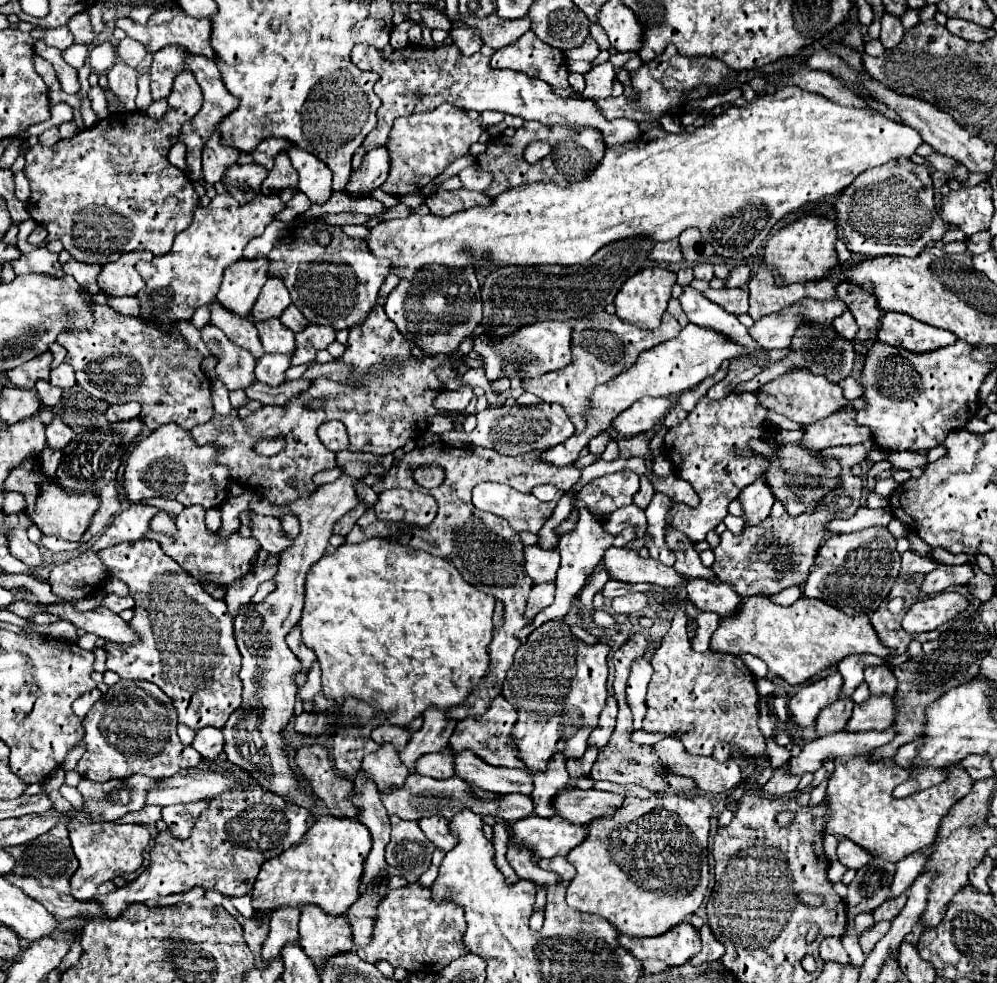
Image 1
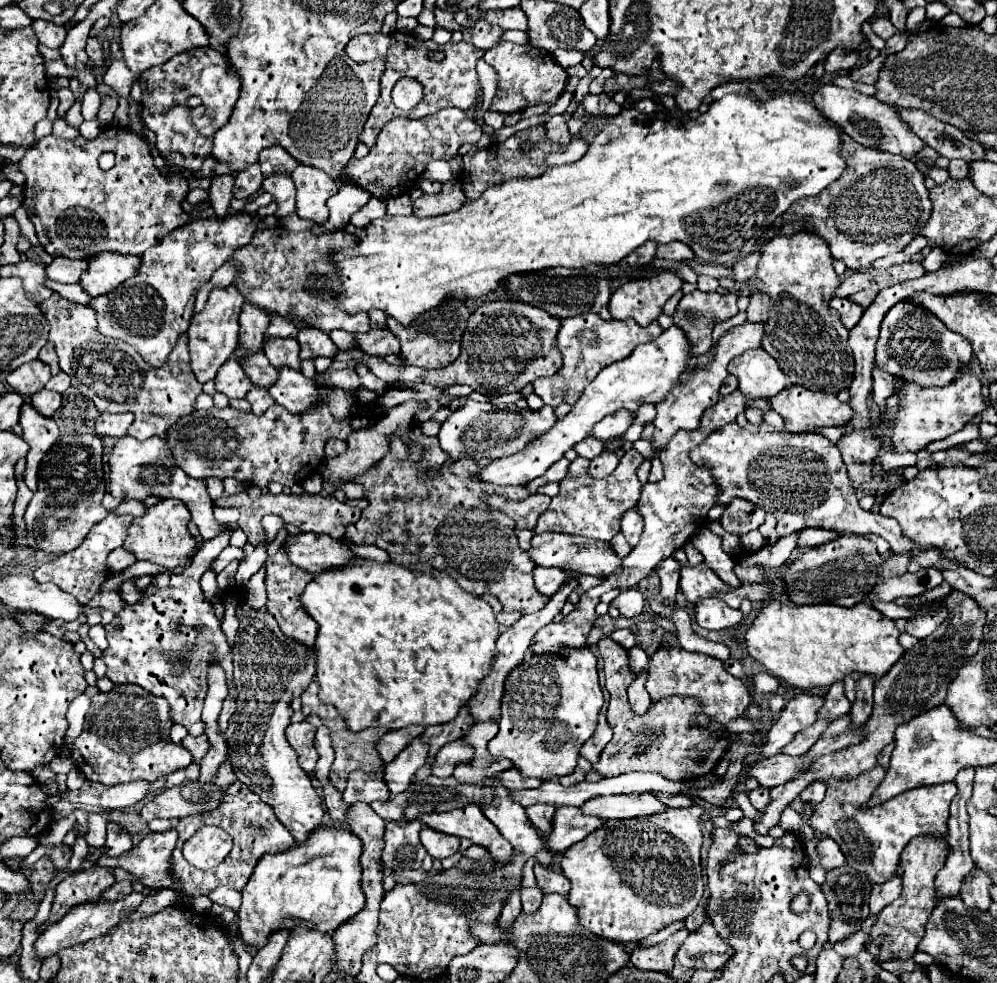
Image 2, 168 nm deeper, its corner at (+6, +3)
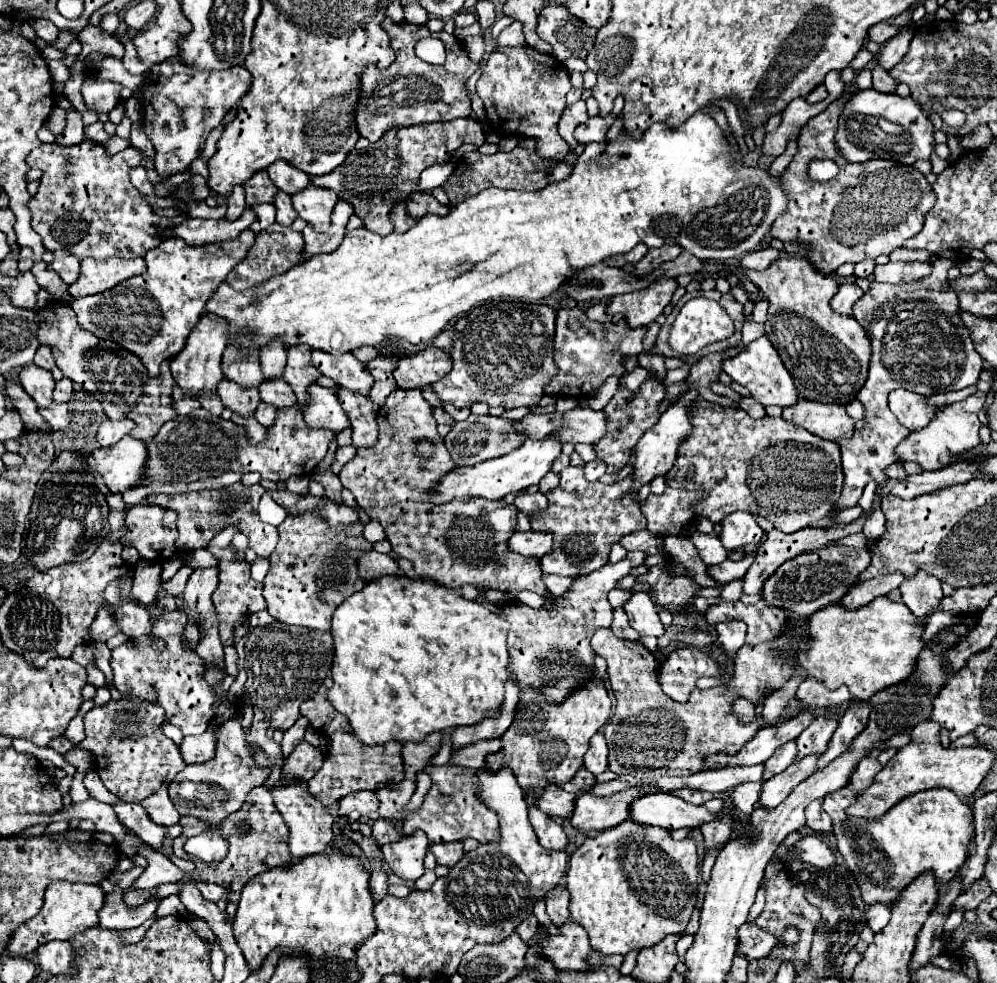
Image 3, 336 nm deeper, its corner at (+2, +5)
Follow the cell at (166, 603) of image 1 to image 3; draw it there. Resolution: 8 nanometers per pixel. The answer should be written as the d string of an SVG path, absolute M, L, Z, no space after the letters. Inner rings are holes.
M164 612L160 620L152 622L152 634L140 636L140 642L128 642L112 650L110 666L114 672L114 686L122 696L140 698L146 702L156 702L166 710L166 722L178 726L184 736L188 734L204 734L210 720L214 718L212 702L214 692L204 680L204 664L198 656L182 646L182 630L186 626L186 614ZM152 638L162 638L166 648L156 652L152 648Z

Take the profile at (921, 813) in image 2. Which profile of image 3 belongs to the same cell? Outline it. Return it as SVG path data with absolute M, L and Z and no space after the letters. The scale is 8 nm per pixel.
M862 758L850 782L838 792L828 794L822 808L832 818L838 852L844 856L848 870L852 870L864 904L872 906L876 902L884 902L886 906L894 906L898 894L924 872L932 872L938 886L956 876L968 858L968 844L974 838L974 818L972 810L952 790L944 788L922 790L908 796L874 822L848 816L844 812L846 806L854 802L858 792L872 784L878 770L882 770L882 766L876 758Z

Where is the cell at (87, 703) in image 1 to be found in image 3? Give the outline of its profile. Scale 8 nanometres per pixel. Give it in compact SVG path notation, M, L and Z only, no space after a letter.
M78 714L76 718L72 718L72 722L68 724L68 730L64 732L64 736L72 742L72 744L80 744L84 740L84 724L82 724L82 716Z

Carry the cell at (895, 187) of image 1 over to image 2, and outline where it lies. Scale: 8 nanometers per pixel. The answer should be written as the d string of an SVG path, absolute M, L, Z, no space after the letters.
M852 138L844 140L844 152L850 154L844 176L832 182L824 192L820 192L820 196L796 200L796 204L792 204L792 208L788 208L788 212L784 214L784 222L796 222L806 218L804 228L822 236L830 244L830 252L834 258L844 260L850 270L860 270L868 268L874 260L882 256L904 250L914 240L914 236L918 236L920 228L924 228L924 224L928 222L932 214L932 204L928 198L928 188L924 186L924 176L918 172L912 160L876 148L864 148Z

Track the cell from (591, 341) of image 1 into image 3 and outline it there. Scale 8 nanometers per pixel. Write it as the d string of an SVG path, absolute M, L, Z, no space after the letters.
M562 308L556 312L556 338L554 338L554 362L558 374L546 384L544 392L550 396L572 396L584 398L592 396L608 376L624 374L624 362L630 356L638 356L642 348L644 328L630 330L626 320L616 324L606 322L598 324L586 318L586 312L580 308Z

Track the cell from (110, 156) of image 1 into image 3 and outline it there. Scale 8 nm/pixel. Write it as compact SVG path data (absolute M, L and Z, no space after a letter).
M82 142L78 146L64 148L60 144L42 144L28 154L28 164L32 168L42 168L44 176L40 180L38 194L28 200L28 208L32 212L32 228L40 234L46 250L70 250L78 258L96 258L106 260L112 256L120 258L136 258L144 256L146 250L152 250L160 244L158 236L168 228L168 218L152 214L152 208L142 200L140 192L132 186L128 178L128 170L134 164L142 164L144 154L136 148L126 148L116 156L106 154L104 146Z

